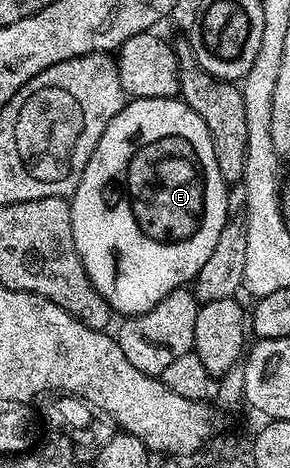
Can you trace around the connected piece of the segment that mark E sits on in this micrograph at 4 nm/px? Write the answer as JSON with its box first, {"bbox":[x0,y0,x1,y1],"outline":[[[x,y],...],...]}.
{"bbox":[70,97,230,316],"outline":[[[179,97],[174,98],[134,98],[125,101],[123,108],[106,124],[106,132],[102,132],[102,140],[94,148],[86,168],[82,172],[82,180],[76,191],[70,195],[72,208],[72,231],[74,244],[78,248],[78,256],[86,268],[86,276],[98,288],[98,292],[107,300],[113,311],[120,316],[131,316],[150,312],[158,300],[162,300],[170,292],[187,287],[196,277],[196,273],[210,260],[210,252],[214,252],[214,244],[218,244],[218,236],[222,236],[222,228],[230,220],[227,206],[229,187],[218,172],[218,160],[214,160],[214,144],[210,140],[210,132],[206,124],[202,124],[202,116],[194,112]]]}

